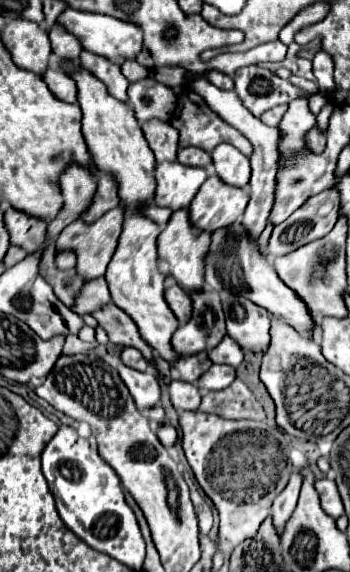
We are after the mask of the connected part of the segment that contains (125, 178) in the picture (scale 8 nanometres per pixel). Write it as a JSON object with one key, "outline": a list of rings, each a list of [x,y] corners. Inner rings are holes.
{"outline":[[[80,70],[72,78],[76,80],[78,106],[82,108],[82,114],[84,114],[84,118],[82,118],[82,134],[84,134],[86,146],[88,146],[88,150],[92,154],[92,160],[98,166],[98,170],[106,172],[106,174],[114,174],[114,182],[118,184],[120,206],[124,210],[124,224],[122,224],[122,234],[118,238],[118,248],[116,248],[116,252],[114,252],[114,256],[112,256],[112,260],[108,264],[108,270],[106,270],[106,282],[108,282],[108,288],[110,288],[110,294],[112,294],[112,302],[118,308],[122,308],[128,316],[132,316],[132,320],[136,322],[142,338],[164,360],[174,362],[174,360],[178,360],[178,354],[172,350],[170,338],[172,338],[174,330],[178,328],[178,320],[176,320],[176,316],[172,314],[172,310],[168,308],[168,304],[164,300],[166,274],[160,270],[158,254],[156,254],[156,238],[160,234],[160,226],[144,214],[144,208],[154,202],[154,190],[156,190],[156,178],[154,178],[156,160],[154,160],[154,154],[148,148],[148,142],[146,142],[146,138],[142,134],[142,128],[140,128],[138,120],[134,118],[134,112],[132,112],[132,108],[128,104],[122,104],[122,102],[114,100],[106,92],[106,86],[96,76],[92,76],[88,70]]]}

